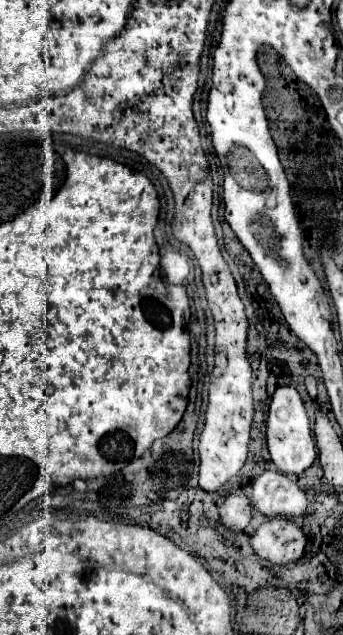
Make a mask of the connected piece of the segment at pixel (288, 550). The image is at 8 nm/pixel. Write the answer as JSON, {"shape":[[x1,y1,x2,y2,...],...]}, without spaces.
{"shape":[[268,519,252,535,252,547,254,547,254,551,262,559,266,559,270,563,278,563,278,565,302,559,304,545,306,545,306,537,304,537,302,529,296,523,288,523,288,519]]}

